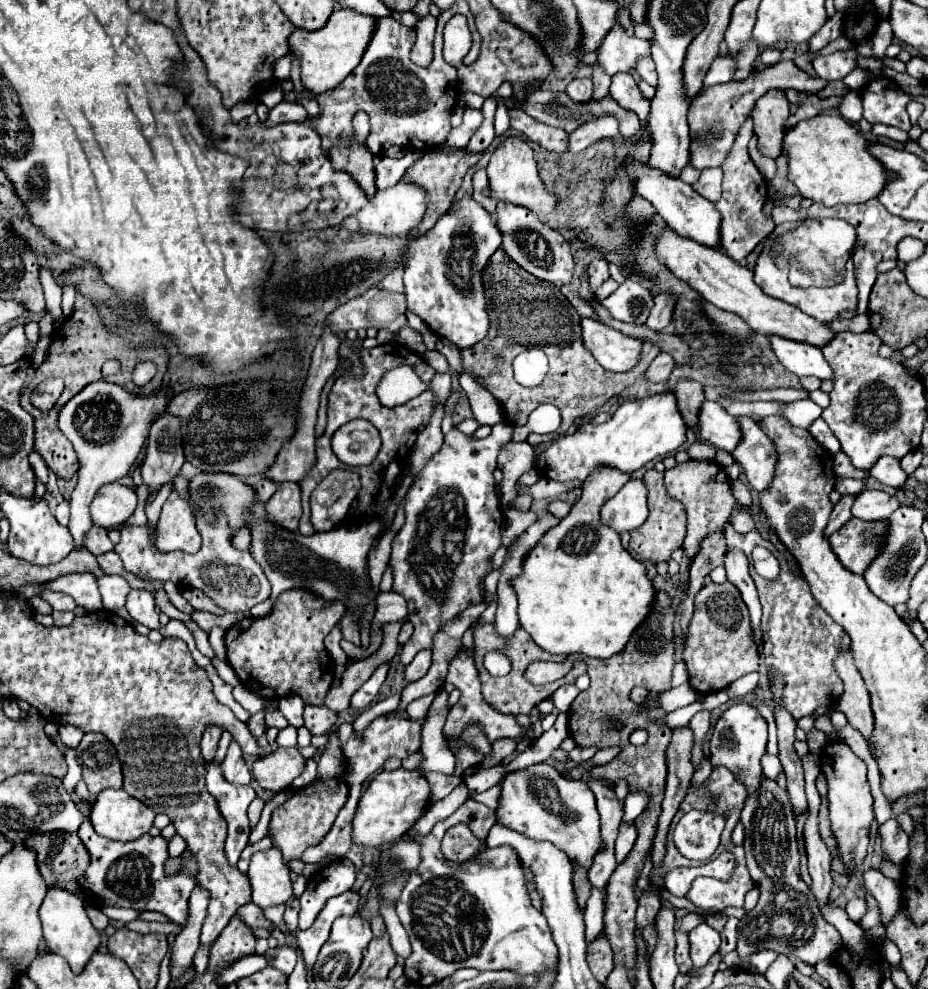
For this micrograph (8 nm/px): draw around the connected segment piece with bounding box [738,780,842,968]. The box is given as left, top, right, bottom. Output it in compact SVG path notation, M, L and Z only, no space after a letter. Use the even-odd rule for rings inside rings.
M766 780L756 794L752 794L752 798L746 798L740 822L744 824L746 834L746 866L752 880L760 888L756 908L744 914L738 924L738 954L742 968L750 968L750 956L764 950L784 954L792 960L802 960L810 966L828 960L842 940L838 930L822 918L812 890L800 878L796 822L792 818L788 794L774 780Z

